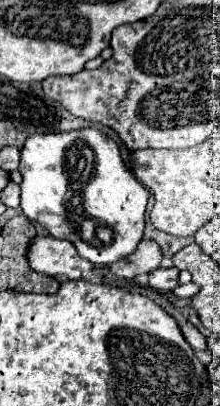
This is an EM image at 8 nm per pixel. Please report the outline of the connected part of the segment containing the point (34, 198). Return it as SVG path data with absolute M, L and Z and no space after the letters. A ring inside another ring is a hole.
M94 128L60 134L34 134L20 152L20 172L24 176L20 184L20 206L30 220L46 228L50 236L70 240L78 248L80 256L90 260L94 266L108 268L136 252L136 246L144 238L146 204L150 194L128 172L114 140ZM82 220L92 220L96 226L108 226L112 230L112 240L84 240Z

